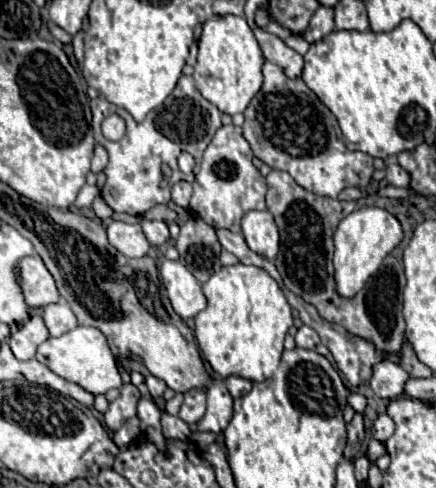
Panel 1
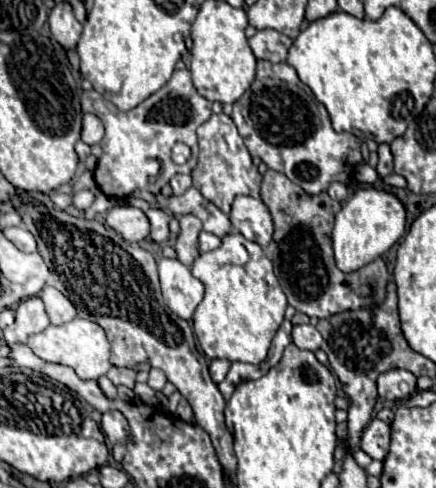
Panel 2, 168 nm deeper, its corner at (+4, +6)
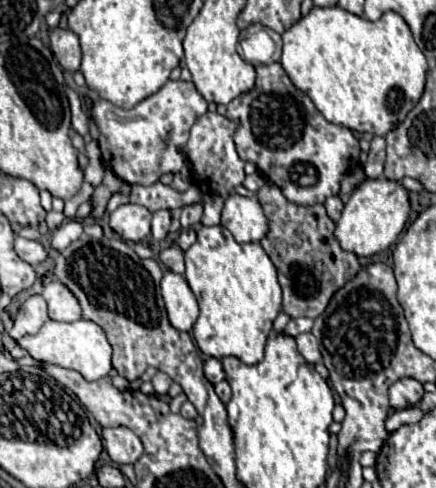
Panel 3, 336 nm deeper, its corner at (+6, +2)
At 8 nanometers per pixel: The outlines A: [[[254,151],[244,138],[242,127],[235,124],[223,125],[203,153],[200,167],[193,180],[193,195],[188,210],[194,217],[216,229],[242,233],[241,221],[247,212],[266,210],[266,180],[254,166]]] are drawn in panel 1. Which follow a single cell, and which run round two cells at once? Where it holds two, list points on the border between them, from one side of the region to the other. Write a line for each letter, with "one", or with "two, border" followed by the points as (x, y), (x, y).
A: one

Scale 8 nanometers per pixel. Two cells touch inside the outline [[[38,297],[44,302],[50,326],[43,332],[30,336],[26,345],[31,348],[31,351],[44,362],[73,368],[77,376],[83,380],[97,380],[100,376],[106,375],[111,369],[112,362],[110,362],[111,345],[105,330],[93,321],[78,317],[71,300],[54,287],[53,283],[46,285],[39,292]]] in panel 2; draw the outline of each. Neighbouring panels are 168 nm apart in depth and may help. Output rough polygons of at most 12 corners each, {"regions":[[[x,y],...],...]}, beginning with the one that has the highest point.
{"regions":[[[53,283],[38,297],[50,324],[66,324],[78,317],[71,300]],[[50,324],[26,345],[44,362],[97,380],[112,366],[99,324]]]}

